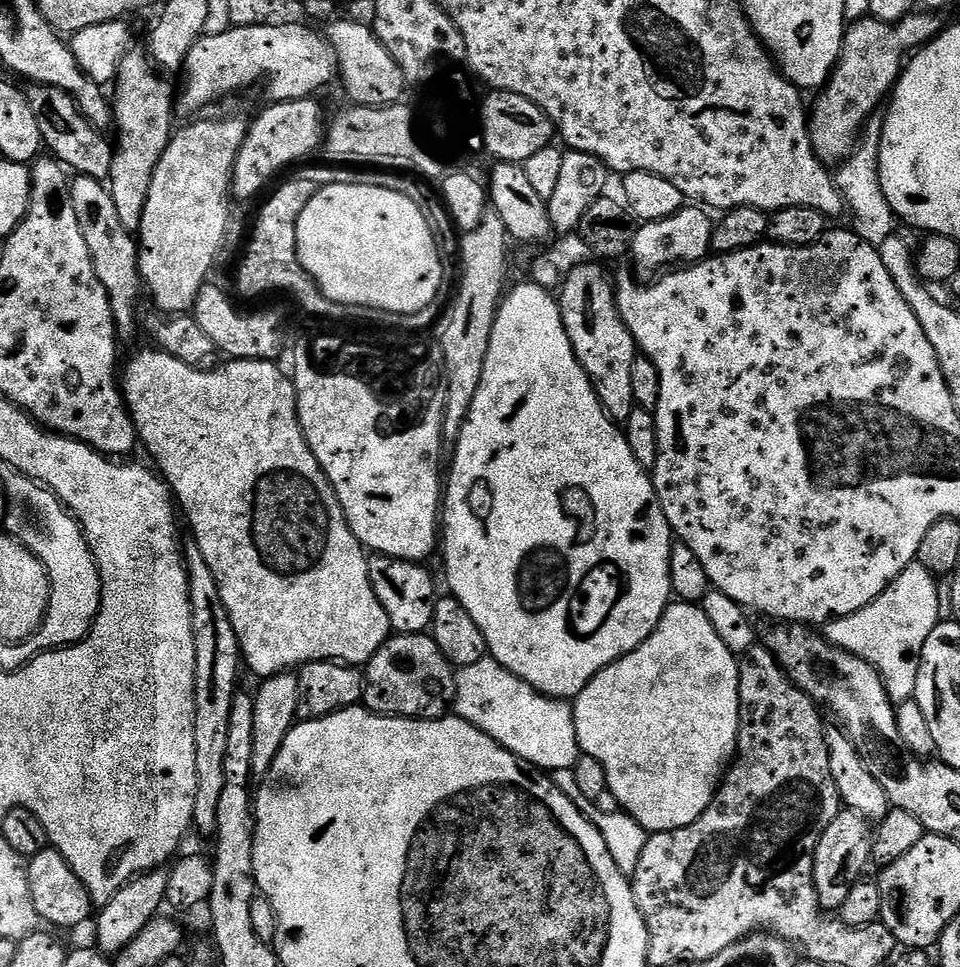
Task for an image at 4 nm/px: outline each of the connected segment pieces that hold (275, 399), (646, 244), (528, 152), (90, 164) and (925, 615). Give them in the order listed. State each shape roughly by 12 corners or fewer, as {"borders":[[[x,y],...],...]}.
{"borders":[[[271,360],[125,368],[247,671],[392,623]],[[685,206],[641,223],[630,260],[663,273],[712,252],[714,220]],[[483,97],[484,152],[523,165],[557,135],[530,98]],[[26,88],[44,148],[107,181],[114,144],[69,92]],[[914,563],[874,602],[823,625],[913,699],[940,588]]]}

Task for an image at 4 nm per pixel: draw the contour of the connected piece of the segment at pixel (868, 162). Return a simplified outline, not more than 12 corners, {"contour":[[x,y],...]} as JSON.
{"contour":[[883,119],[864,125],[834,172],[854,231],[880,245],[898,217],[882,194]]}

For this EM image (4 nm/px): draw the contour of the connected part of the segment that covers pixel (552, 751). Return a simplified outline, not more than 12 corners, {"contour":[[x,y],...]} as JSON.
{"contour":[[491,658],[456,672],[455,715],[548,774],[582,755],[569,701]]}

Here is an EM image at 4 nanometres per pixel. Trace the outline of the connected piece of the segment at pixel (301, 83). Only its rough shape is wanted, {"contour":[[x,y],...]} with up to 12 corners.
{"contour":[[242,25],[203,35],[178,108],[264,83],[307,100],[337,75],[327,35]]}

